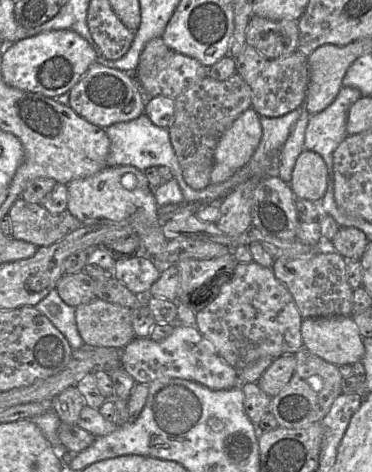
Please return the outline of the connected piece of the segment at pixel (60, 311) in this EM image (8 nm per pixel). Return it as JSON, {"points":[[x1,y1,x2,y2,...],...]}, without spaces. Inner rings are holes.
{"points":[[56,288,35,306,66,337,72,349,79,349,85,342,79,334,75,312,76,308,67,305,59,296]]}

